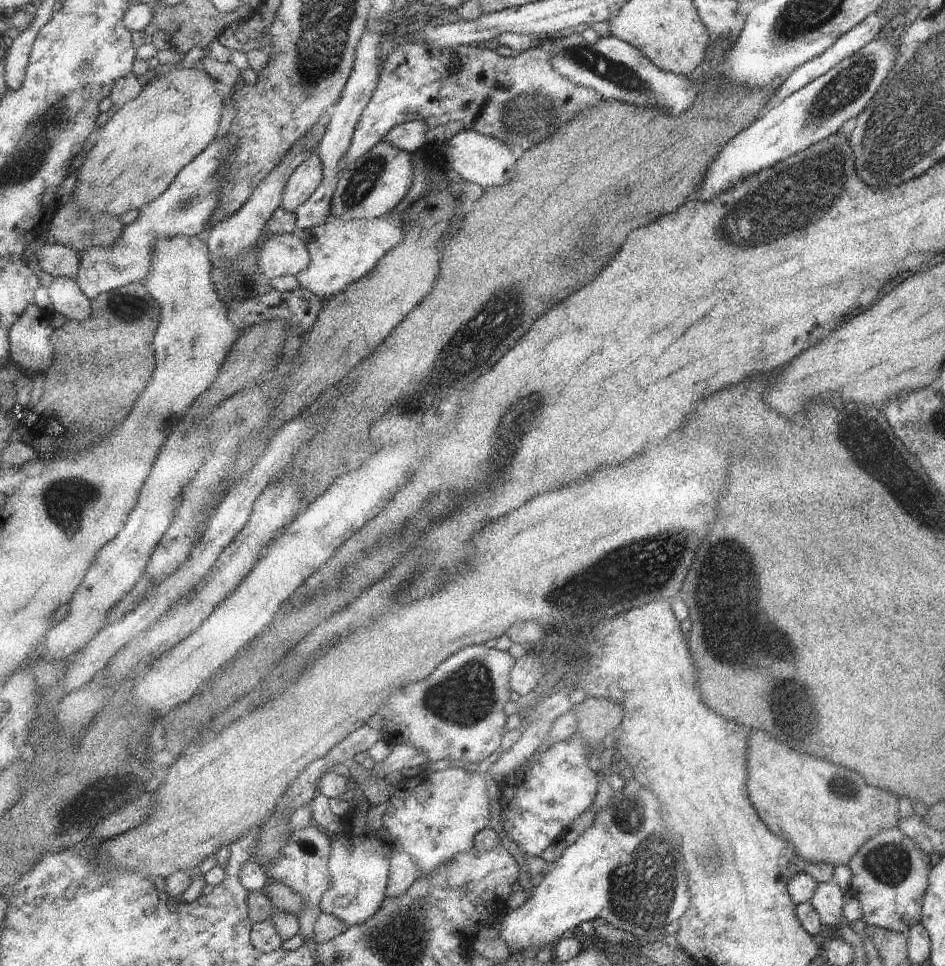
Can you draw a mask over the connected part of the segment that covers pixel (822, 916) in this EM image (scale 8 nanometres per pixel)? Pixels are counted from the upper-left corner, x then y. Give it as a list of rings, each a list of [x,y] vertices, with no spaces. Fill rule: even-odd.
[[[816,883],[813,896],[808,903],[818,914],[820,924],[833,926],[841,918],[841,907],[843,906],[843,890],[831,883]]]

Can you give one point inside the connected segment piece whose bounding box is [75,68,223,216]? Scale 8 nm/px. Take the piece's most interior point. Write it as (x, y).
(176, 118)

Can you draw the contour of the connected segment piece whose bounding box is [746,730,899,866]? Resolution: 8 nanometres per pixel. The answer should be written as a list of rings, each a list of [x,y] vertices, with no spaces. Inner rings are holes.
[[[749,730],[746,748],[747,794],[751,806],[771,834],[794,846],[795,852],[809,863],[846,865],[852,854],[879,831],[895,827],[898,821],[897,796],[869,786],[862,776],[845,767],[827,764],[807,754],[797,754],[769,738],[765,732]]]

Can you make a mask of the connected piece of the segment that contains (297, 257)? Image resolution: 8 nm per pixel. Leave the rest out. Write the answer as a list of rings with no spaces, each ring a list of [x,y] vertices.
[[[295,233],[271,236],[271,240],[265,244],[261,256],[263,256],[263,260],[261,260],[261,270],[265,272],[264,276],[266,278],[289,276],[289,274],[296,277],[300,272],[306,271],[311,262],[308,248],[305,246],[303,240]]]

